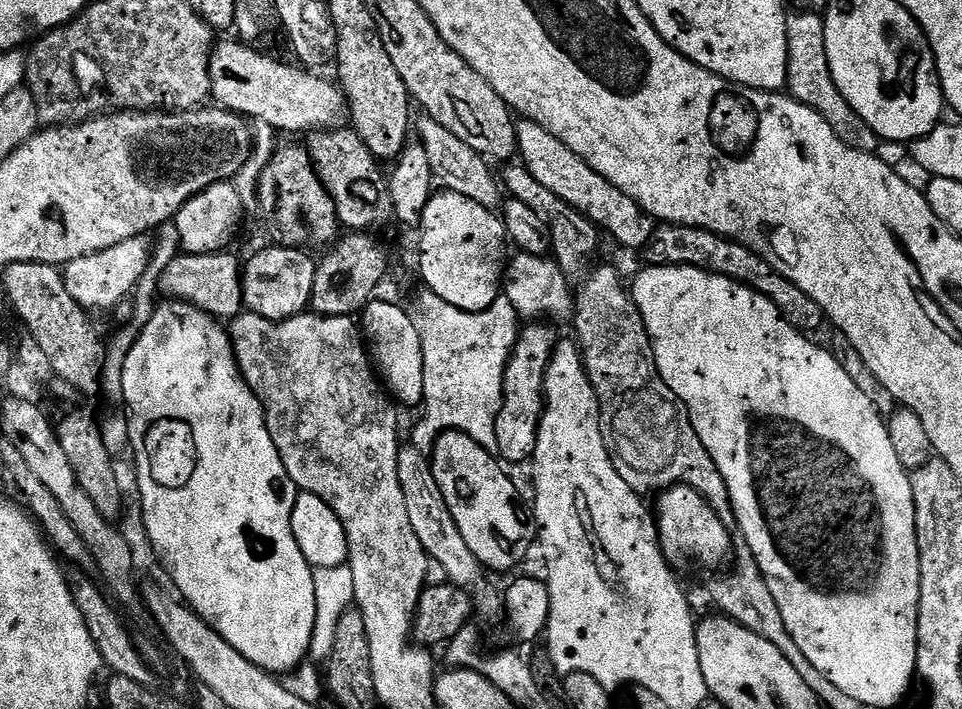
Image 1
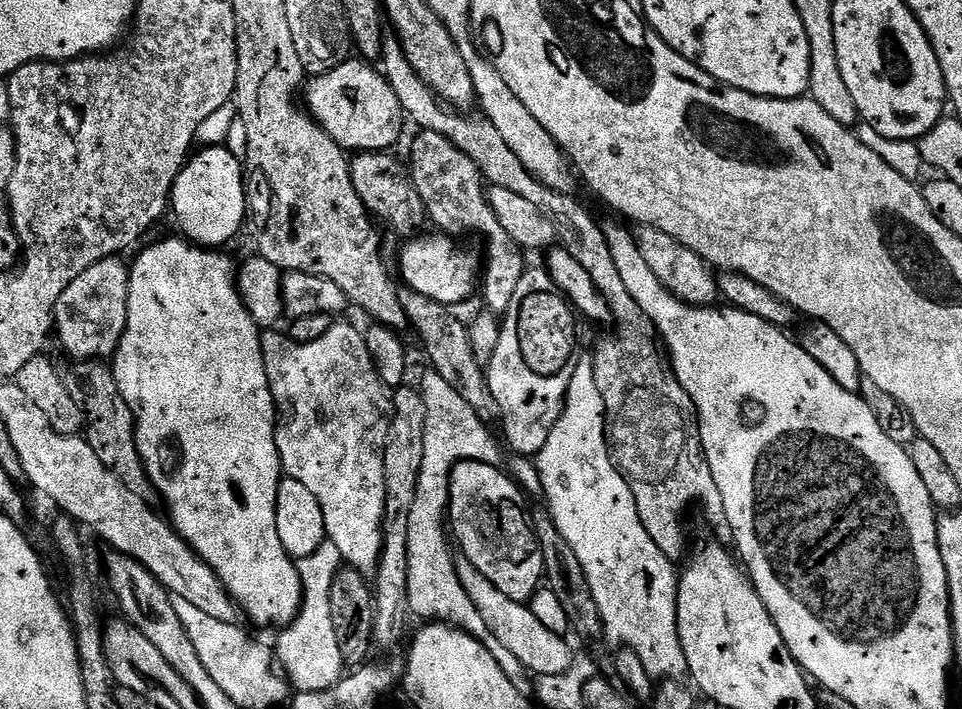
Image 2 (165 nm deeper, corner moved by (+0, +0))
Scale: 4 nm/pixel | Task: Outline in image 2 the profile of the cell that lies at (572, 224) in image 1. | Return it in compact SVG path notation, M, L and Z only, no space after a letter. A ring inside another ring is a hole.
M395 38L384 41L382 71L394 94L398 94L405 117L411 123L413 120L417 129L442 134L480 167L491 187L514 190L514 194L522 194L522 198L534 202L538 210L548 213L559 243L574 254L580 265L586 266L586 274L590 274L598 294L602 294L608 303L611 323L616 323L616 333L606 337L597 346L596 352L591 353L594 382L598 382L604 403L608 455L622 474L626 486L630 486L634 506L638 506L638 518L642 518L642 526L646 526L646 534L650 534L654 546L658 546L658 550L662 550L670 561L685 559L684 515L688 512L688 504L695 500L700 503L713 530L727 537L728 519L722 506L722 494L718 494L718 482L714 482L710 462L706 462L706 454L702 450L696 407L682 382L678 382L672 373L669 357L657 337L654 322L646 318L642 306L634 302L630 290L626 290L626 285L622 283L601 221L596 221L575 200L575 195L552 190L534 178L488 120L471 120L468 114L450 110L432 93L432 87L417 74L414 66L410 66L399 40Z

